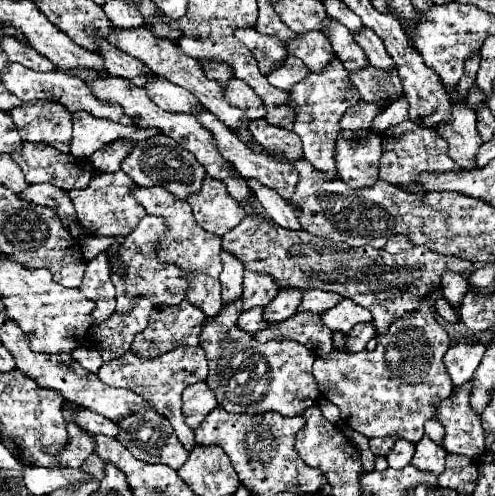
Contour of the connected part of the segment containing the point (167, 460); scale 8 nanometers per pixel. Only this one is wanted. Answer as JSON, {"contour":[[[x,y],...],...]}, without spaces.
{"contour":[[[127,417],[121,419],[119,425],[121,433],[117,439],[141,461],[163,463],[173,469],[179,469],[189,455],[187,449],[179,443],[167,419],[163,419],[159,425],[151,423],[133,425],[133,417]]]}

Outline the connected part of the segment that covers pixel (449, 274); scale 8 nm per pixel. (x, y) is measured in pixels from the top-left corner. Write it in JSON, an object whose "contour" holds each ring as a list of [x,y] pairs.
{"contour":[[[451,269],[443,271],[443,275],[441,275],[441,293],[453,307],[459,305],[459,299],[463,299],[463,291],[467,291],[467,287],[469,287],[469,283],[467,283],[463,273],[455,273]]]}

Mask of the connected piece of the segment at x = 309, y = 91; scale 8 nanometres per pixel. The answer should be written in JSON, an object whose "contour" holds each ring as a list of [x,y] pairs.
{"contour":[[[333,59],[319,73],[309,71],[309,75],[305,79],[301,79],[299,83],[293,85],[291,99],[297,103],[297,115],[295,115],[293,131],[303,141],[303,153],[305,153],[307,161],[311,161],[313,167],[323,171],[325,175],[331,175],[331,179],[337,177],[335,161],[331,159],[331,143],[337,135],[339,121],[341,121],[343,113],[353,103],[359,101],[359,93],[355,91],[355,87],[351,87],[351,83],[347,79],[347,71],[343,69],[341,61]]]}

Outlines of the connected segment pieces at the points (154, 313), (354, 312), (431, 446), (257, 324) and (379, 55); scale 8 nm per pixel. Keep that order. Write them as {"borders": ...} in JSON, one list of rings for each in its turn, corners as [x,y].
{"borders":[[[[183,301],[181,305],[164,306],[159,310],[156,306],[149,314],[147,329],[135,337],[131,351],[135,351],[141,357],[159,357],[183,345],[199,345],[199,331],[201,331],[203,319],[205,319],[203,311],[191,305],[189,301]]],[[[343,299],[333,309],[323,311],[319,317],[331,331],[341,331],[341,333],[349,333],[357,323],[371,321],[371,313],[361,305],[355,305],[355,301],[351,299]]],[[[423,435],[423,439],[417,443],[417,451],[413,455],[411,465],[439,475],[445,467],[445,455],[447,455],[447,451],[441,445],[433,443],[431,439],[427,439],[427,435]]],[[[253,307],[253,309],[249,309],[249,311],[243,311],[237,323],[239,323],[239,327],[241,327],[243,331],[247,331],[247,333],[255,333],[255,331],[259,331],[259,329],[271,327],[271,323],[263,319],[263,307]]],[[[363,27],[361,31],[353,33],[353,39],[365,51],[365,55],[367,55],[367,59],[373,67],[379,67],[379,69],[395,67],[391,55],[387,55],[387,51],[383,47],[383,41],[375,35],[375,31],[371,31],[369,27]]]]}

